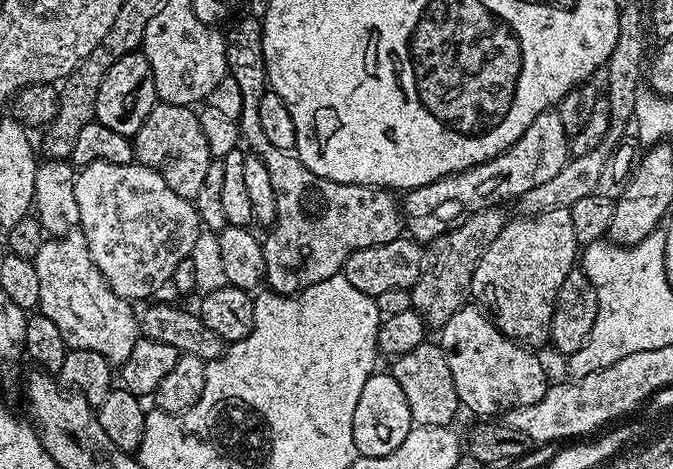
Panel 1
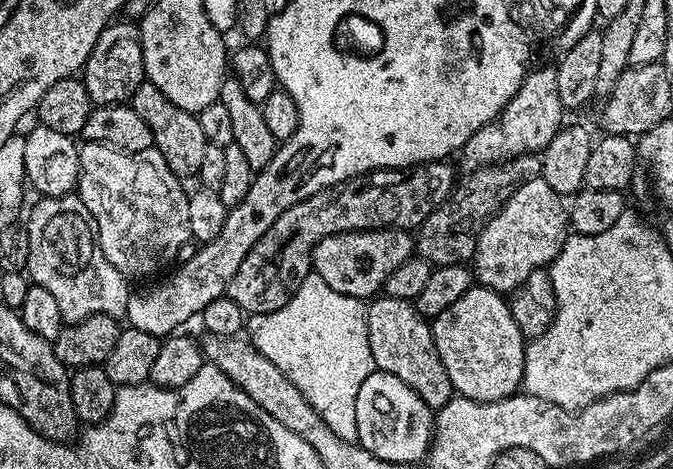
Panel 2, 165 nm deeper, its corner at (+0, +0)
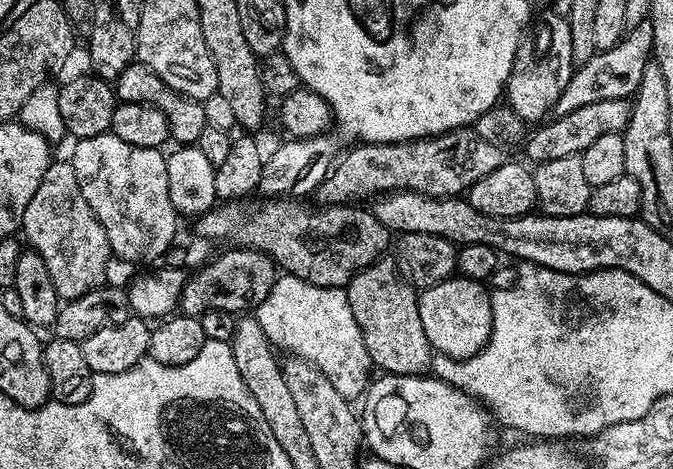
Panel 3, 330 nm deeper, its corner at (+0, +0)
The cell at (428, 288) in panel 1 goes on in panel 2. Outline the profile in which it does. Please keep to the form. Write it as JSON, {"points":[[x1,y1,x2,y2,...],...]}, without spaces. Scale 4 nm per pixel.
{"points":[[530,152,467,173,457,183,452,195,420,225,414,240,415,251,433,266,471,261,476,255,476,243,484,225,488,223,488,217,512,197,512,191,519,184,539,176,540,156]]}

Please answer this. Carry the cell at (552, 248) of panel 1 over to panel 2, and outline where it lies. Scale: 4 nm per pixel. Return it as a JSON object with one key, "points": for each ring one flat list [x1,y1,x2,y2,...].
{"points":[[533,178,519,184,512,197,488,217,480,232,474,257,474,276,481,288,511,293,535,268,547,269,570,235,570,208,565,197,550,190,550,182]]}

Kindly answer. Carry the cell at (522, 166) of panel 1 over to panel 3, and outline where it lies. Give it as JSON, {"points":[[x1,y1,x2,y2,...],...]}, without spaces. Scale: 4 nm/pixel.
{"points":[[548,12,534,28,535,24,521,39,506,85,507,107,512,108,514,114,518,114,518,118,525,122,543,121,555,109,558,98,562,98,562,90,566,90,566,82,570,82,574,71,567,15,559,16,556,12]]}

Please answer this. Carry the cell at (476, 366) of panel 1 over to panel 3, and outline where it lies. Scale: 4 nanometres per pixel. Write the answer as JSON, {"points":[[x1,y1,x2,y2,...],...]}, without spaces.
{"points":[[453,274,447,280,419,293,418,314,422,317,422,330,430,342,433,353,455,360,465,360,477,356,490,338,492,292,481,281]]}

